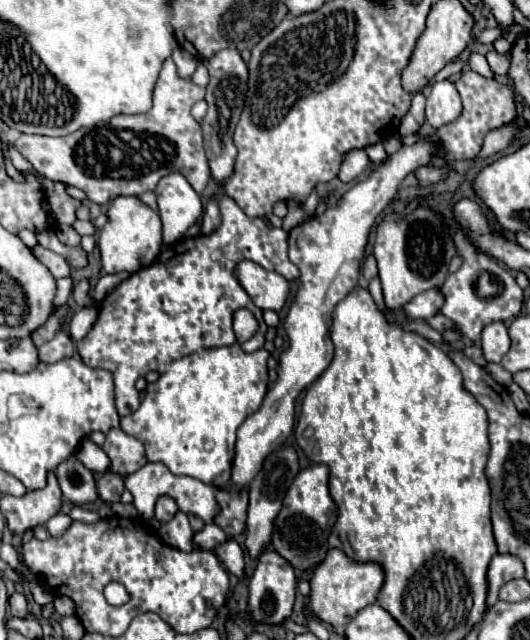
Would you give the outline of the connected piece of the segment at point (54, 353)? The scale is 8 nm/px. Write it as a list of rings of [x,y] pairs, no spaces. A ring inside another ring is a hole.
[[[60,329],[56,333],[56,337],[52,341],[48,341],[48,343],[44,343],[38,351],[40,351],[40,361],[44,361],[44,363],[56,363],[60,359],[72,357],[74,343],[72,343],[68,331]]]

